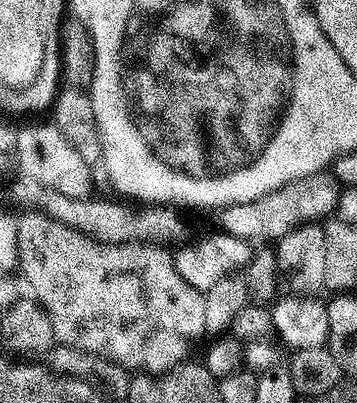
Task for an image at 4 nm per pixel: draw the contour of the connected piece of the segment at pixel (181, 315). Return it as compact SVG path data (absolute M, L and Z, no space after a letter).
M28 210L23 217L17 219L17 265L18 272L24 275L24 280L28 283L31 299L37 300L50 314L50 322L54 322L54 334L57 341L66 346L74 346L83 352L93 352L96 356L103 356L106 360L112 360L120 364L123 368L129 370L139 370L144 374L159 374L167 372L175 364L185 363L188 347L191 346L192 340L196 340L200 335L205 335L205 307L203 305L203 295L192 289L179 277L173 255L167 247L159 243L129 243L129 244L105 244L94 237L82 234L62 222L52 220L49 216L44 215L39 210Z

